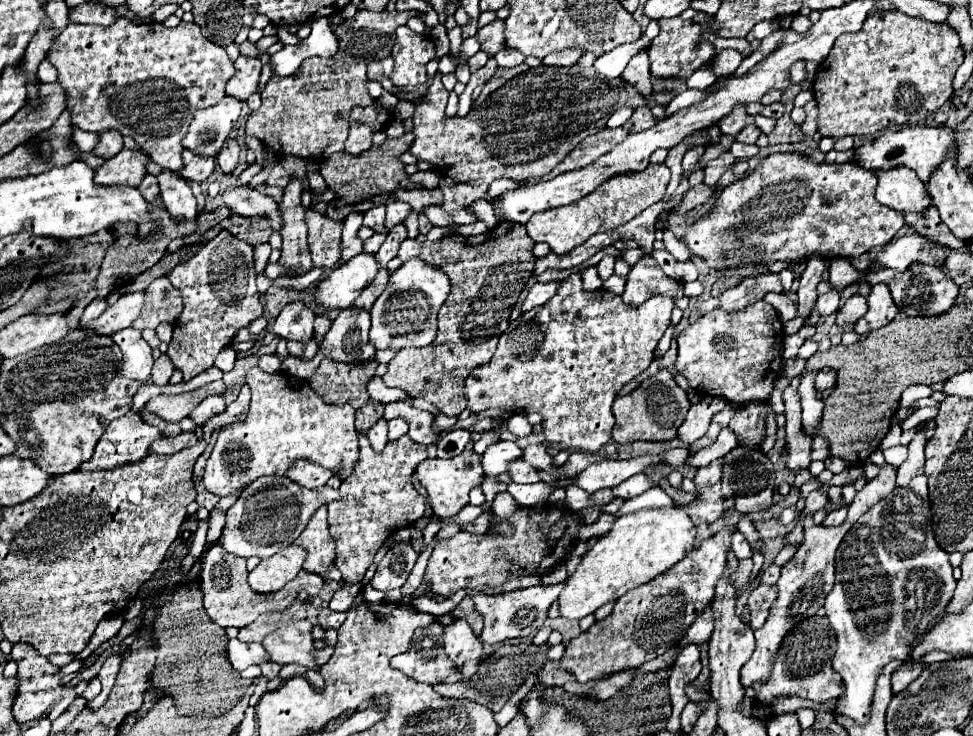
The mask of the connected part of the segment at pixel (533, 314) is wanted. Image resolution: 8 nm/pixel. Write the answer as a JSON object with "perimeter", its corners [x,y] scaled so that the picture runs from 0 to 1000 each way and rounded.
{"perimeter":[[[589,370],[587,375],[583,375],[581,380],[577,380],[575,386],[575,397],[558,416],[554,418],[546,418],[546,424],[538,424],[531,435],[527,435],[523,440],[523,446],[517,451],[517,457],[513,459],[513,470],[511,470],[511,478],[509,484],[505,486],[503,495],[496,495],[492,500],[486,500],[478,516],[478,538],[480,538],[480,554],[490,563],[490,560],[496,560],[496,557],[521,557],[521,560],[535,561],[543,565],[546,561],[556,563],[558,565],[558,592],[562,595],[562,601],[566,603],[575,603],[579,609],[593,609],[595,614],[614,614],[616,609],[620,609],[626,598],[628,598],[628,582],[632,576],[632,568],[630,568],[630,560],[628,560],[628,549],[630,543],[634,541],[634,535],[638,533],[638,527],[642,522],[646,522],[649,516],[653,516],[661,503],[667,500],[667,495],[671,492],[673,486],[673,473],[675,473],[675,465],[679,462],[679,457],[683,454],[686,443],[690,440],[690,421],[692,421],[692,405],[686,405],[686,402],[671,402],[667,405],[663,413],[657,413],[657,416],[646,416],[638,408],[638,402],[626,397],[626,394],[609,394],[609,397],[603,397],[599,394],[597,389],[597,375],[595,370]]]}

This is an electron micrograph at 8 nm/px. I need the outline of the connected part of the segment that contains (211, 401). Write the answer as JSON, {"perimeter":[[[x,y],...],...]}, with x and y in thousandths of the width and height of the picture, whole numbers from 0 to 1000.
{"perimeter":[[[213,538],[198,560],[196,560],[196,568],[200,571],[200,576],[211,576],[219,563],[225,563],[231,557],[231,546],[227,538]]]}

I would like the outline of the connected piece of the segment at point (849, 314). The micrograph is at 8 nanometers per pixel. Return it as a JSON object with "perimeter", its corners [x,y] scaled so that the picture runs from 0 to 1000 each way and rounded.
{"perimeter":[[[877,399],[875,405],[871,405],[866,418],[860,421],[860,440],[862,443],[877,443],[889,424],[891,424],[889,402]]]}

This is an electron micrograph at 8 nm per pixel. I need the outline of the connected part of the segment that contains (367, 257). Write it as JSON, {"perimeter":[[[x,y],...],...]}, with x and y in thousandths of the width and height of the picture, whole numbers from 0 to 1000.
{"perimeter":[[[371,342],[346,361],[340,372],[334,372],[326,389],[324,405],[334,418],[357,418],[369,405],[373,391],[383,383],[387,370],[390,356],[385,353],[385,345]]]}

